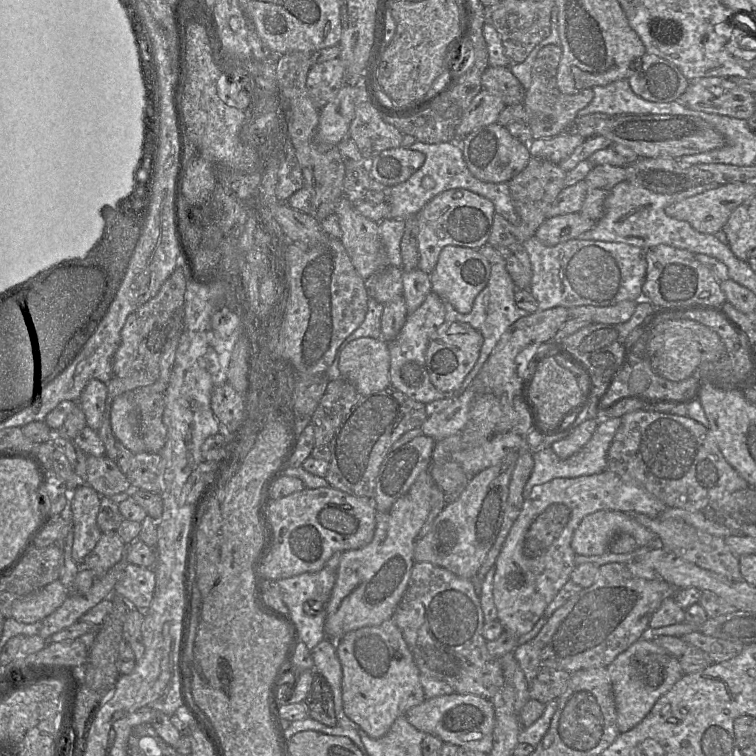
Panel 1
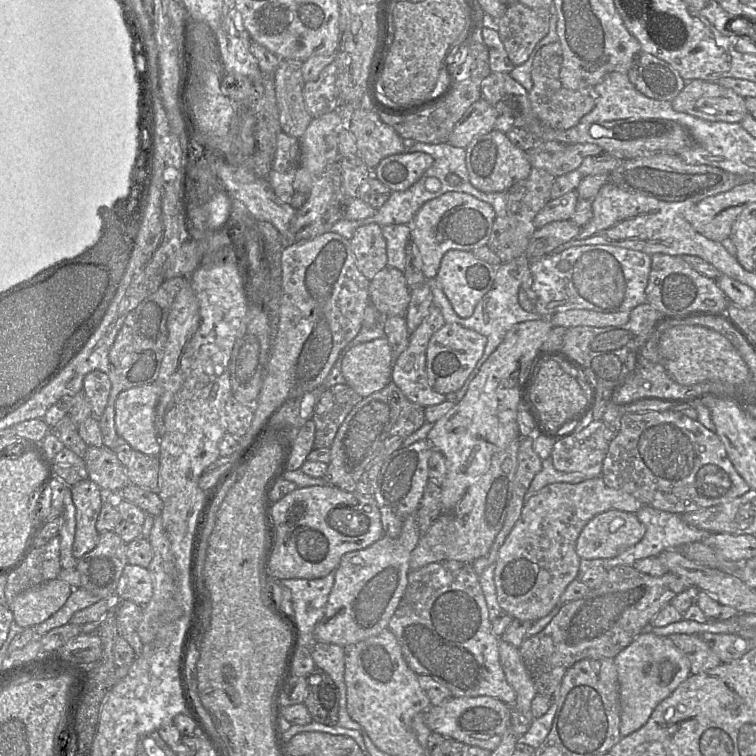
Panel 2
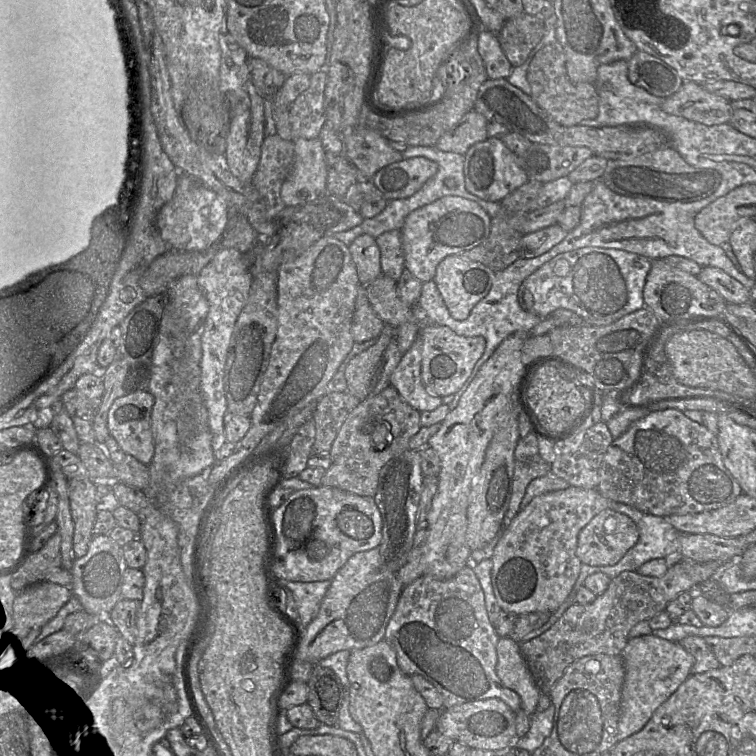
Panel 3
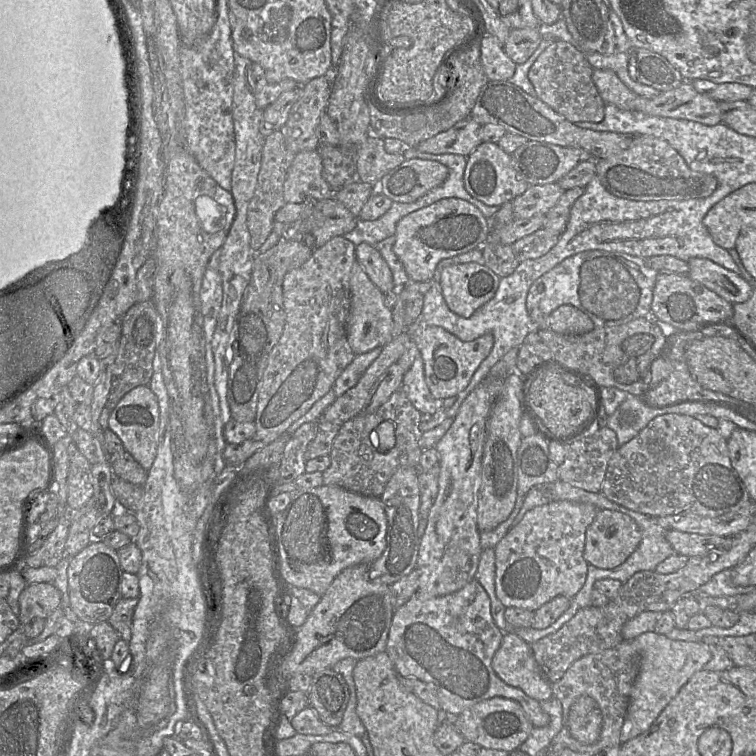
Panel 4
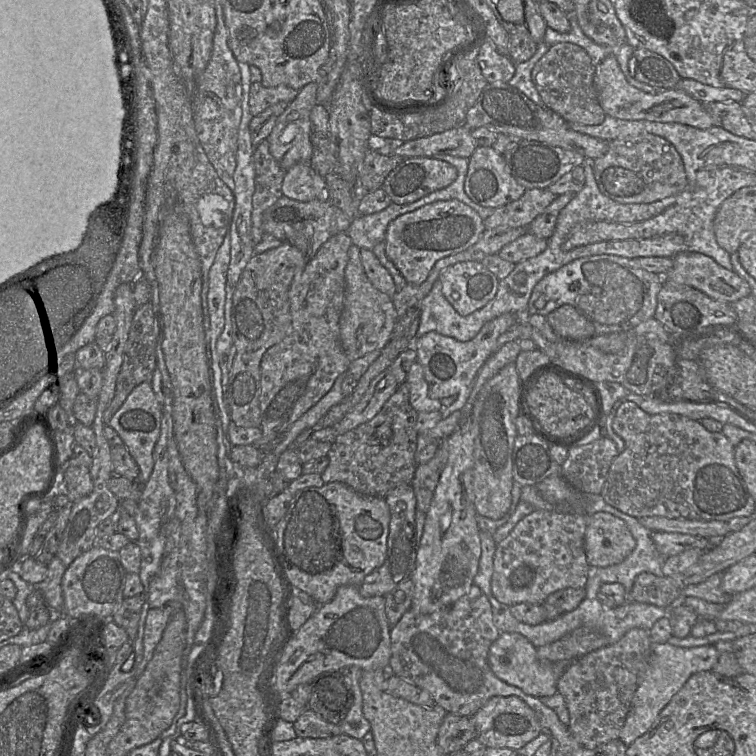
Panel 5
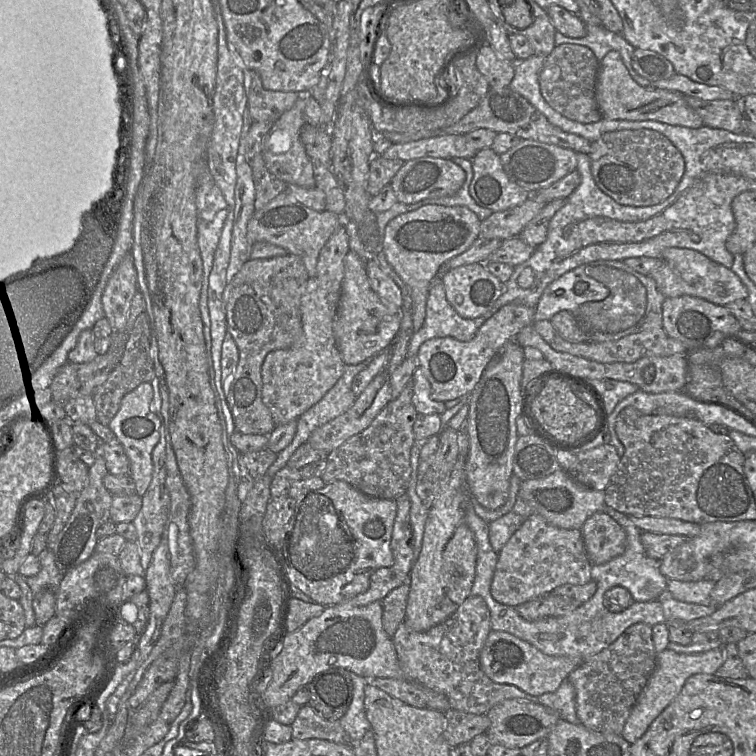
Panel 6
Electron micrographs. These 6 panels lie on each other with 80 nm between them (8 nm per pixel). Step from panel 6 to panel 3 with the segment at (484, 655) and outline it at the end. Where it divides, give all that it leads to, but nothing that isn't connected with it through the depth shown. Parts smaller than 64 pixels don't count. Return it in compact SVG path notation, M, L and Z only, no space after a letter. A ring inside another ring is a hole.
M510 636L500 638L497 647L496 673L501 681L515 690L522 698L523 709L516 712L517 738L522 738L531 729L540 698L545 694L523 652L523 643Z

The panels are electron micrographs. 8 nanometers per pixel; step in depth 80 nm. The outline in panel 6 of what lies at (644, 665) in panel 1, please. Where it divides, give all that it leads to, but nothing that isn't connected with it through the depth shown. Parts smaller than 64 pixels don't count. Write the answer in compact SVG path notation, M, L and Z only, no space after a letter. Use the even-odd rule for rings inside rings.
M725 644L721 648L697 654L677 653L668 648L657 653L656 667L639 694L624 725L621 734L623 738L632 745L644 736L653 721L680 694L689 677L696 674L715 674L726 659L724 646Z

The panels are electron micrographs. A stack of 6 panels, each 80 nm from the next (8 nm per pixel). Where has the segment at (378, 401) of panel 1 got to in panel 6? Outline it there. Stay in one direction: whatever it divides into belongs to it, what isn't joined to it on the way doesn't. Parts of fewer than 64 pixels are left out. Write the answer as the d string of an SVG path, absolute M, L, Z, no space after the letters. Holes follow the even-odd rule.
M411 380L365 430L330 452L323 481L327 484L342 480L367 496L380 499L396 500L405 494L411 481L411 450L416 441L413 427L419 414L413 405L413 394Z

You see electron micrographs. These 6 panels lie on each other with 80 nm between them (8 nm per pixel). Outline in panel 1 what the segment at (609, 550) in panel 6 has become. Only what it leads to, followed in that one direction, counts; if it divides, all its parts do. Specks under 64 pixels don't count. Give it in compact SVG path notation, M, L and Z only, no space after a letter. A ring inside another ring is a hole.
M600 510L583 518L573 534L571 547L579 555L602 555L608 551L613 538L621 533L631 535L639 547L659 544L659 538L631 514Z

